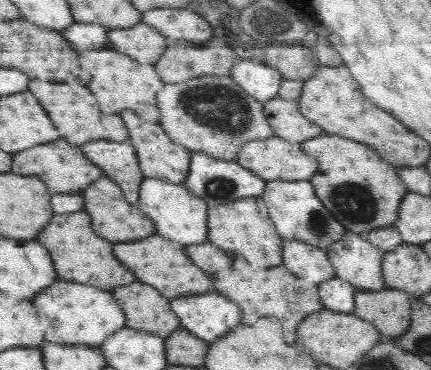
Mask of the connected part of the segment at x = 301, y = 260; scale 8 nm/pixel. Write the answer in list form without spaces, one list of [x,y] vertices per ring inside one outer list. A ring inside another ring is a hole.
[[[302,241],[288,242],[282,250],[284,266],[298,277],[311,279],[315,285],[336,277],[327,252]]]

